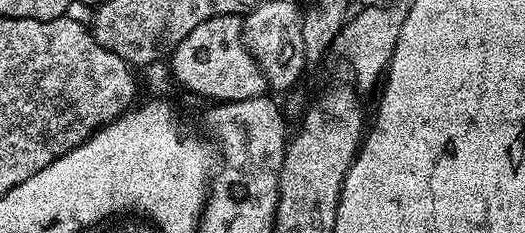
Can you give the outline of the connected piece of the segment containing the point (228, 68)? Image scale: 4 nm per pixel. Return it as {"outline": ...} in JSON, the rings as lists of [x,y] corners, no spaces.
{"outline":[[[211,17],[206,23],[198,23],[172,50],[170,73],[190,92],[213,97],[210,99],[216,103],[254,99],[266,93],[264,73],[244,43],[244,22],[240,17]]]}

